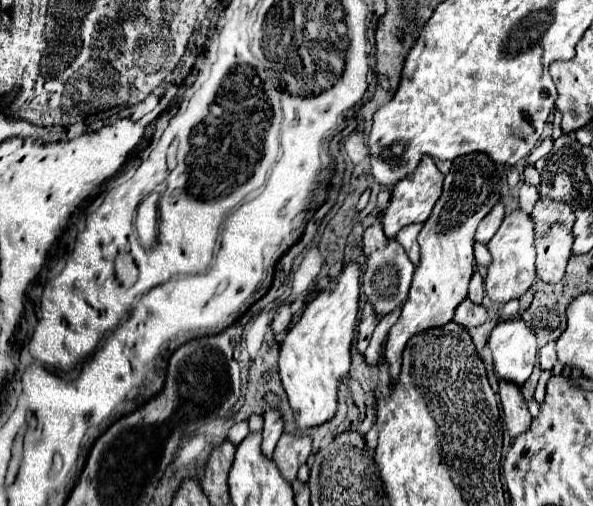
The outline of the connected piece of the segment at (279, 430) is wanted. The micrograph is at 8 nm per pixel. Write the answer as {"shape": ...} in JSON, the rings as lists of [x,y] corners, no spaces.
{"shape":[[[267,410],[267,412],[263,414],[263,420],[265,420],[265,424],[263,424],[263,432],[261,432],[261,434],[263,434],[261,452],[263,452],[263,456],[271,458],[273,448],[275,448],[275,444],[277,444],[279,436],[283,434],[283,420],[281,420],[281,412],[277,412],[277,410]]]}

